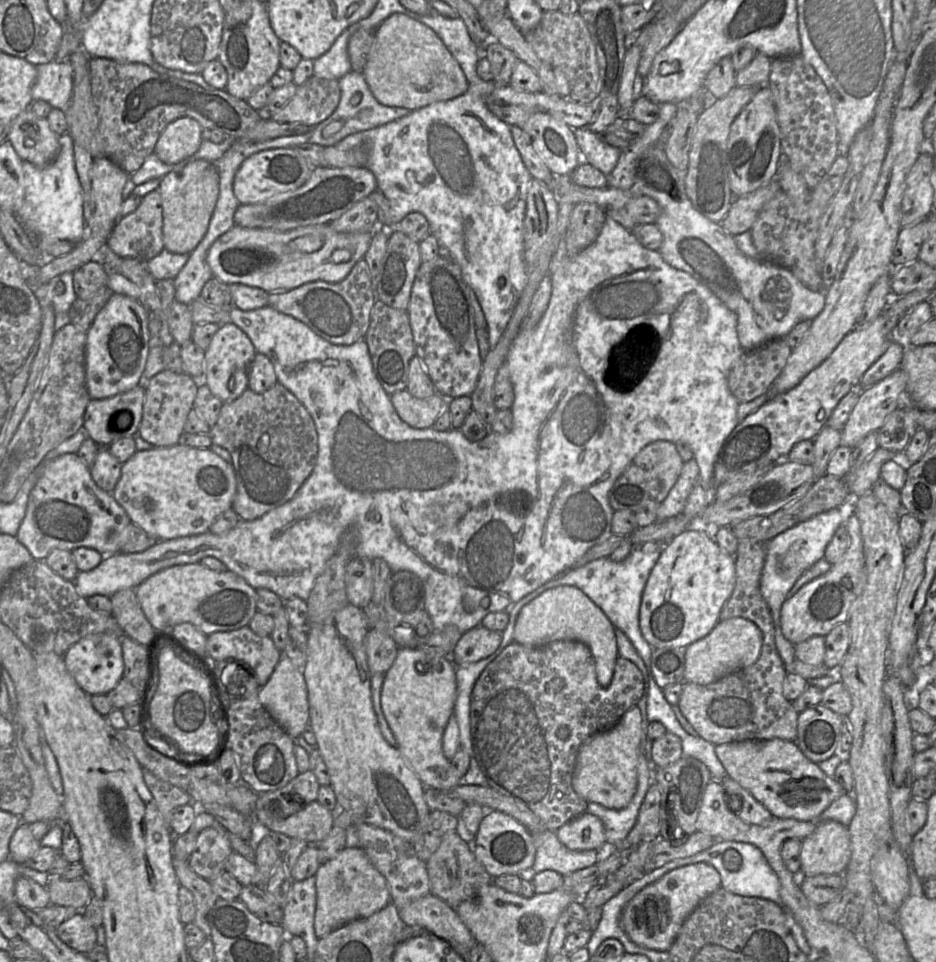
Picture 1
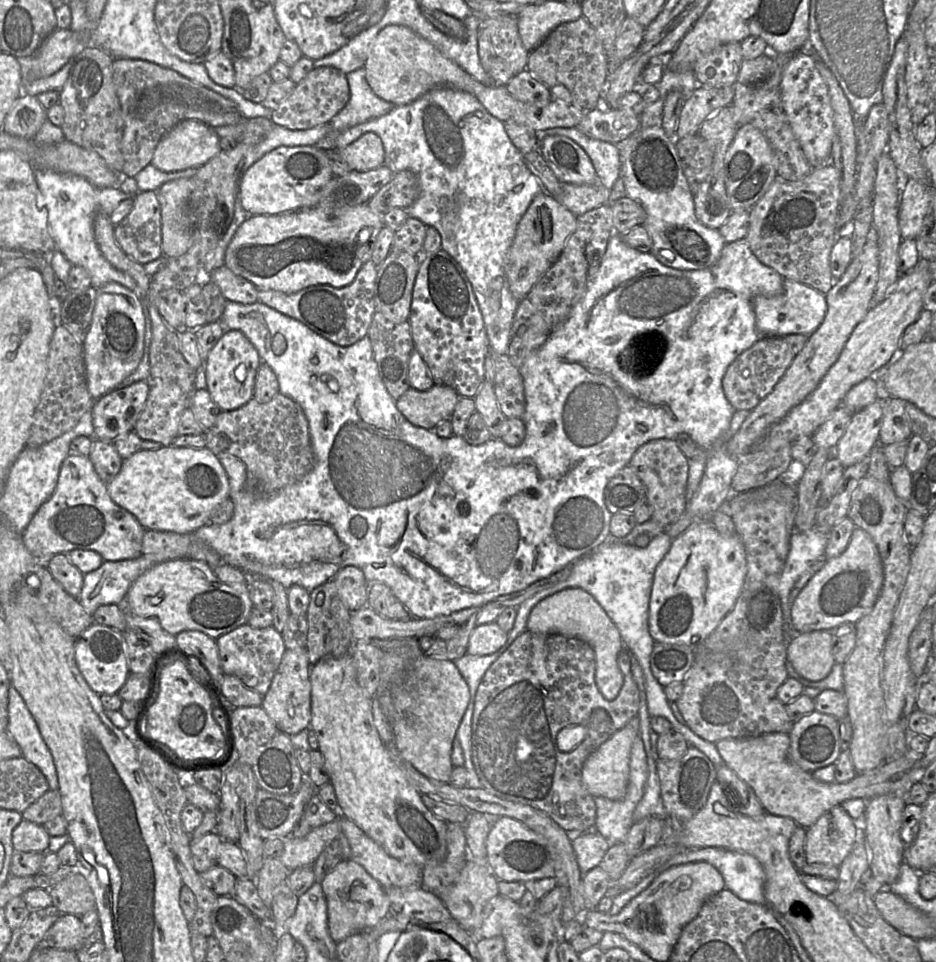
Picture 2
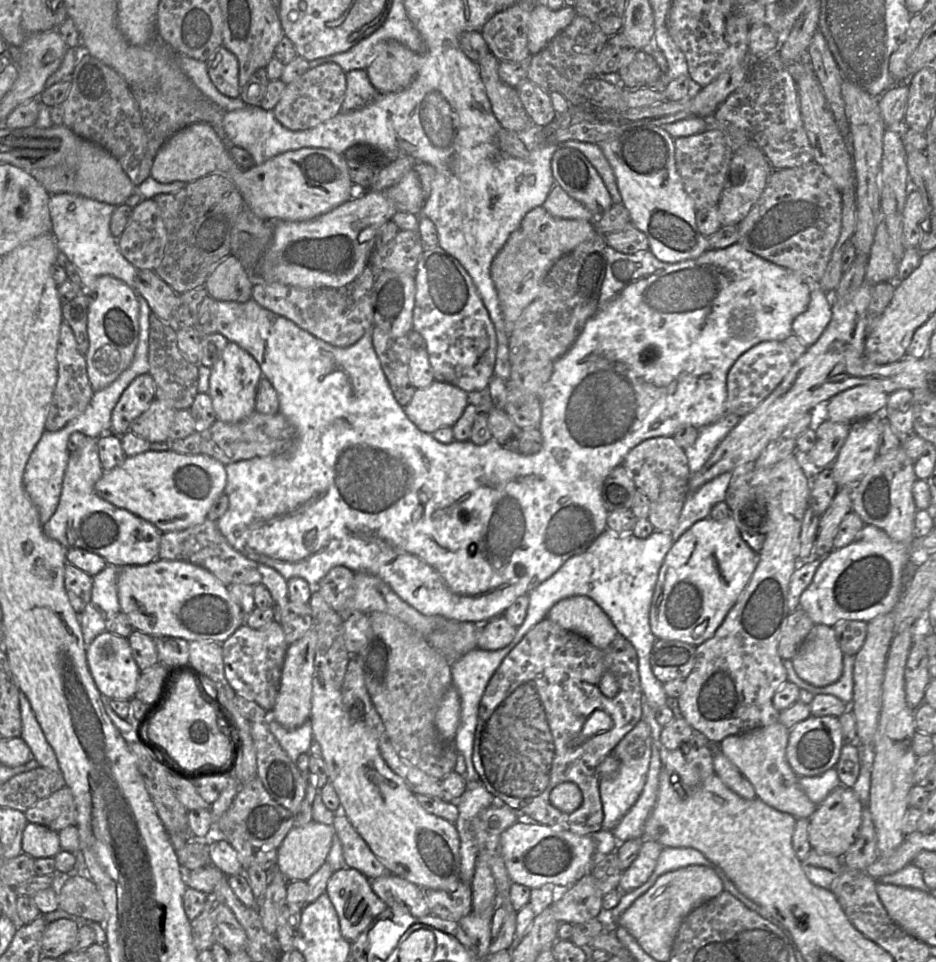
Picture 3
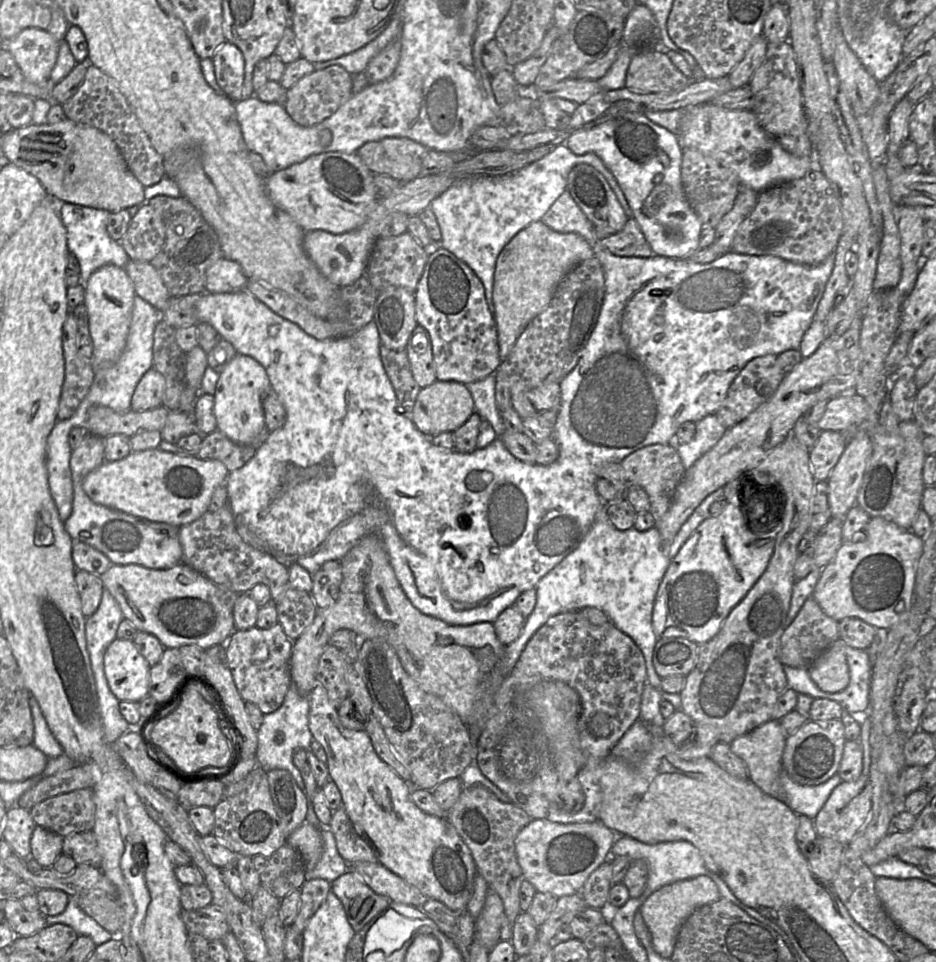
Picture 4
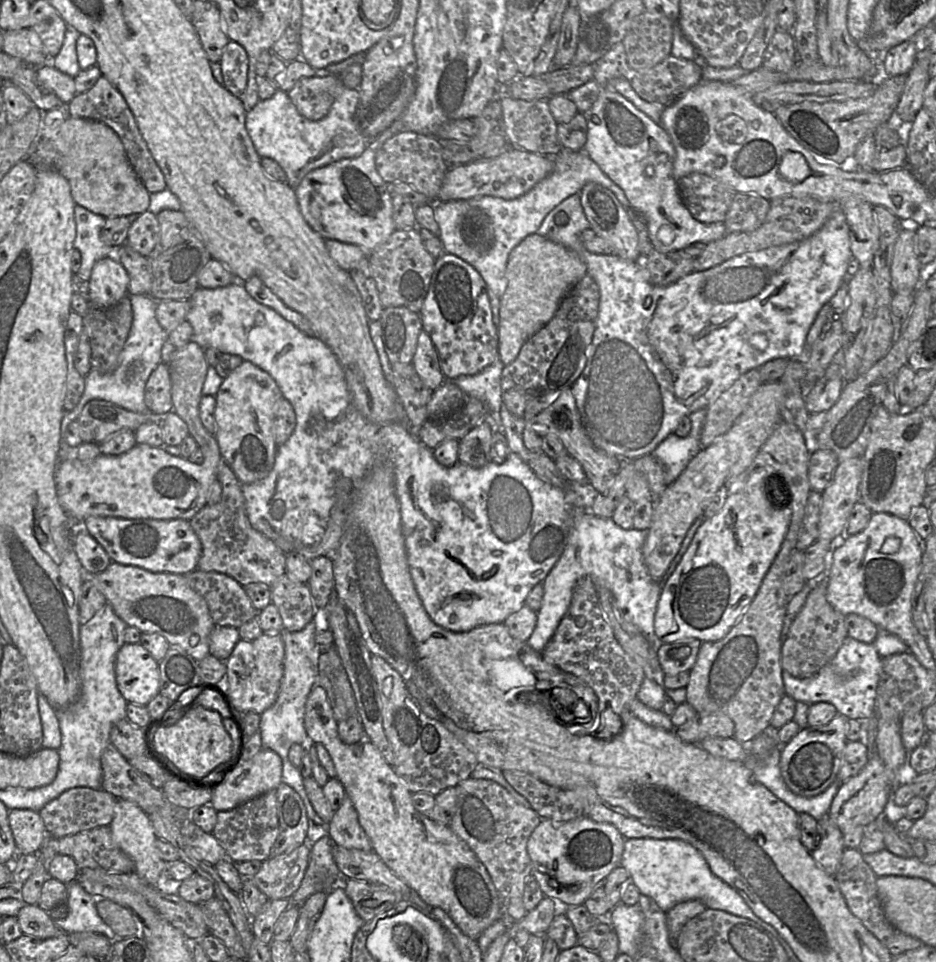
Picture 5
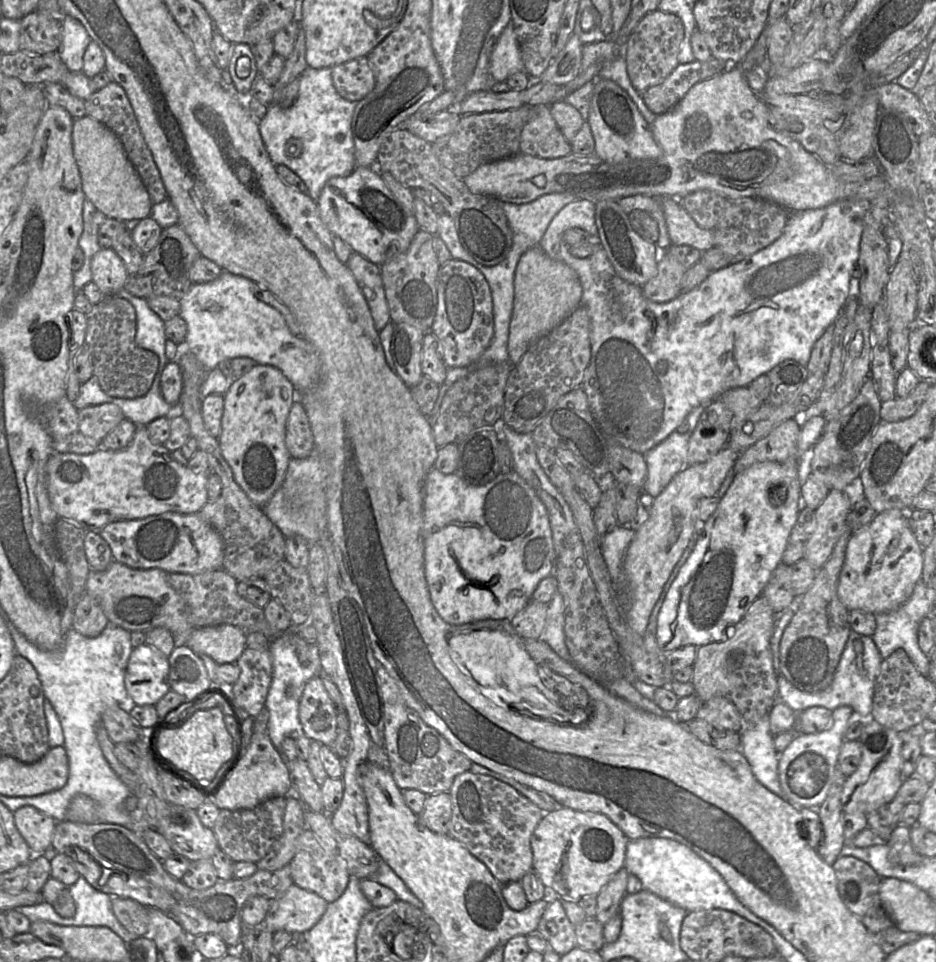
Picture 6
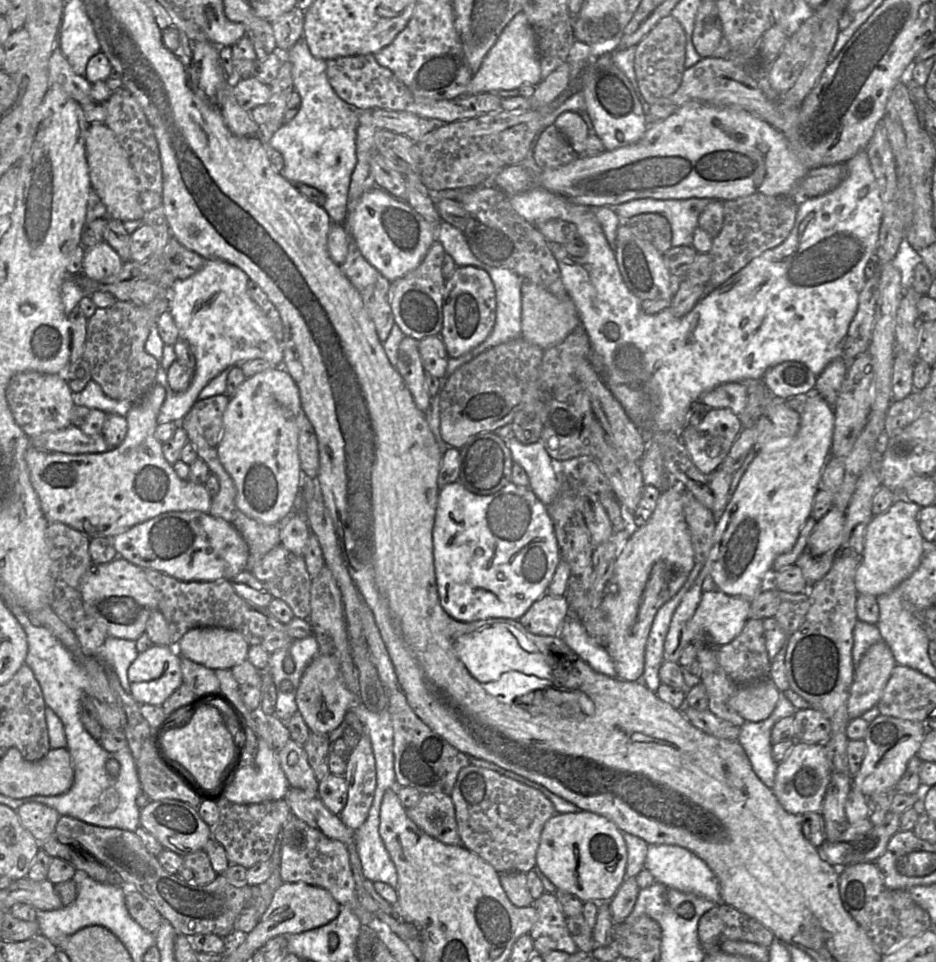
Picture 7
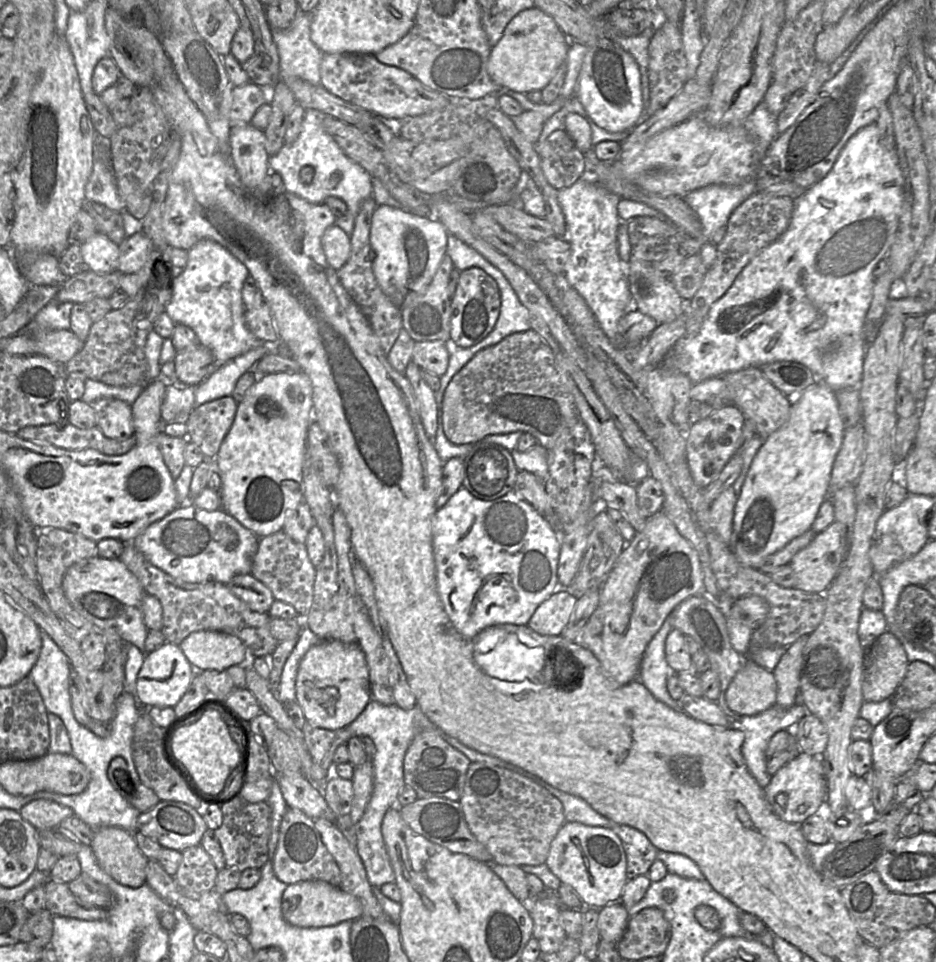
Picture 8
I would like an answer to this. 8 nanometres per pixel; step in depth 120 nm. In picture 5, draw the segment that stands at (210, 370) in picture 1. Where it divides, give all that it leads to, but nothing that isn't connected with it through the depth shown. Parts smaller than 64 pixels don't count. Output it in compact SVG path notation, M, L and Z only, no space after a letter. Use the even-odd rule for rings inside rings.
M247 360L223 379L215 395L215 438L223 460L241 484L265 478L274 466L277 444L273 436L273 420L275 404L282 397L281 390L271 375Z

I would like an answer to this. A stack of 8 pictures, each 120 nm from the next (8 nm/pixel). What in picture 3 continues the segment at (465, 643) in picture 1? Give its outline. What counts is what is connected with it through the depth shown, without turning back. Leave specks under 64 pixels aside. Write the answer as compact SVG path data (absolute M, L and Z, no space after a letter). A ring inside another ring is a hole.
M499 616L479 625L476 637L477 648L496 651L506 647L514 638L517 628L504 616Z

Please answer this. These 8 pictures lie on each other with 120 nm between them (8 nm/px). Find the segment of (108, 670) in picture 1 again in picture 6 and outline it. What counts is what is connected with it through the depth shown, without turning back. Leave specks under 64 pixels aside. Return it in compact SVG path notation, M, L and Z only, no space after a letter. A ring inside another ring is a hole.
M148 644L133 648L125 671L125 688L130 703L155 705L169 690L169 661Z

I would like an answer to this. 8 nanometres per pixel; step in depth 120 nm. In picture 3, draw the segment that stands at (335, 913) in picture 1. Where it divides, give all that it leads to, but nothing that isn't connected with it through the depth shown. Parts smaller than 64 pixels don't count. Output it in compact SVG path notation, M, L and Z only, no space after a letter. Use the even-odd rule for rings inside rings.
M349 867L332 873L327 883L326 894L337 912L341 934L349 942L356 940L378 915L389 909L386 903L372 890L370 879L358 870Z

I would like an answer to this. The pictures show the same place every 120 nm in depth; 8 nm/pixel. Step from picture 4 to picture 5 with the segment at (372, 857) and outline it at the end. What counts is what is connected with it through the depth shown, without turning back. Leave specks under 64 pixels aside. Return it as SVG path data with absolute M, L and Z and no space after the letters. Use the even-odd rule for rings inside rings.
M347 795L329 822L329 836L333 844L347 849L372 850L370 841L359 824L357 811Z

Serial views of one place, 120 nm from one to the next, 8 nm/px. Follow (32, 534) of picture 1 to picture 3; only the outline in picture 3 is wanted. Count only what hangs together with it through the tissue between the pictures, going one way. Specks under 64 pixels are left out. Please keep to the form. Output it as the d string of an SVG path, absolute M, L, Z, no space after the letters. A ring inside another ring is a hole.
M85 437L82 445L70 453L56 511L43 524L43 531L66 549L80 548L103 557L107 564L125 567L145 565L158 558L162 531L136 514L116 507L95 493L94 485L102 477L97 438Z

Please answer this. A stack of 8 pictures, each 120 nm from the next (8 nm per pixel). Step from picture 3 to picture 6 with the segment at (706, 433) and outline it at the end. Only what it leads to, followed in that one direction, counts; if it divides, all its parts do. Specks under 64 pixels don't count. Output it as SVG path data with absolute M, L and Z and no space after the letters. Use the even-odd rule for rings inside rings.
M697 406L687 415L688 431L686 433L679 433L675 430L666 439L643 454L647 465L647 477L642 488L644 492L655 498L687 465L690 436L695 430L705 406Z

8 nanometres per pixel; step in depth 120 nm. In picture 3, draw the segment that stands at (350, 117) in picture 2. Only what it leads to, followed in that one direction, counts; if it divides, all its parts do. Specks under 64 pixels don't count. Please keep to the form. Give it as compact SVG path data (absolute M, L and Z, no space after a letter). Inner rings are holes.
M365 69L346 73L347 91L340 112L358 110L372 102L379 93L369 80Z

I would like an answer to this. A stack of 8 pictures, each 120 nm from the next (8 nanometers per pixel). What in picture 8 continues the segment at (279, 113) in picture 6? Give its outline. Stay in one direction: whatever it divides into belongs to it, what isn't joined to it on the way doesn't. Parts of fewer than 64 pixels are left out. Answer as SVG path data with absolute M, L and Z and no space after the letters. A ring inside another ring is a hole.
M303 11L298 12L298 23L288 30L271 30L271 35L277 46L281 80L285 76L297 77L312 85L321 85L320 66L324 53L312 42L311 15ZM305 109L305 115L298 138L293 143L285 143L283 147L275 155L269 156L269 166L271 172L280 174L286 191L299 196L314 204L323 204L329 196L341 199L347 206L344 215L336 219L336 225L343 229L346 233L354 227L355 217L360 209L363 201L373 197L374 179L359 164L347 157L336 141L322 127L322 120L325 116L329 116L316 109ZM310 166L314 169L314 178L311 183L305 184L301 181L300 172Z

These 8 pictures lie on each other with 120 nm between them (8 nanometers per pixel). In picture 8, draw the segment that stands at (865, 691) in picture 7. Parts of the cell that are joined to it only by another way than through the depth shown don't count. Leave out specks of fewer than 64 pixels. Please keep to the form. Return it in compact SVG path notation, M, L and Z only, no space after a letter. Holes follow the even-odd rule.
M886 631L871 644L865 655L862 694L866 702L891 699L902 682L909 661L902 643Z

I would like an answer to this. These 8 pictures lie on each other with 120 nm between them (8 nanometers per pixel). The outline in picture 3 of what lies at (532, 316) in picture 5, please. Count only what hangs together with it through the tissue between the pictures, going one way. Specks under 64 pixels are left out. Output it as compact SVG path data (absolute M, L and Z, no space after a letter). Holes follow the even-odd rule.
M543 206L531 209L513 231L491 264L491 278L497 290L506 332L509 334L522 311L537 297L540 285L551 267L565 254L595 234L594 223L582 219L561 219L549 214Z

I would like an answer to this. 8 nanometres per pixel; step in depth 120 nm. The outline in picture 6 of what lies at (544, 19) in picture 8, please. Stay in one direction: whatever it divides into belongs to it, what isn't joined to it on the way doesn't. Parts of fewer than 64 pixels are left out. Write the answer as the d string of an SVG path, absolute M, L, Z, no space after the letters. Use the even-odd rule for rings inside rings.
M510 21L510 23L506 26L500 35L496 47L491 54L490 74L495 82L506 82L510 75L519 71L525 72L525 69L521 59L517 37Z

